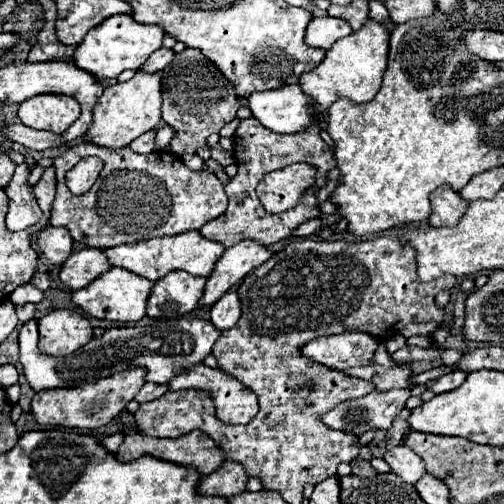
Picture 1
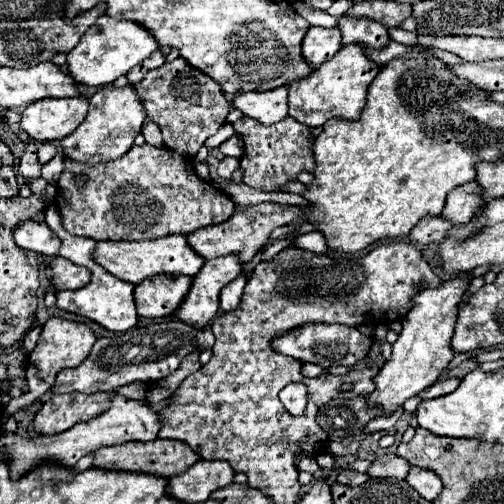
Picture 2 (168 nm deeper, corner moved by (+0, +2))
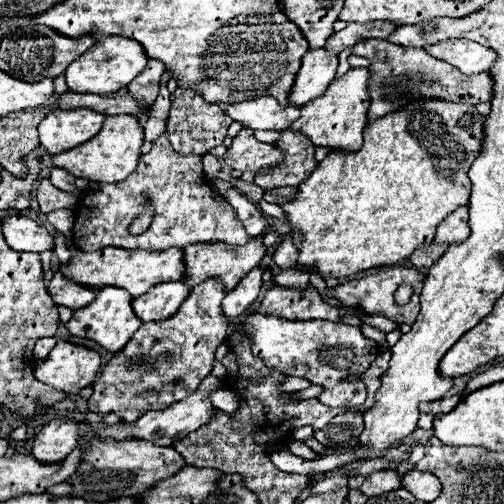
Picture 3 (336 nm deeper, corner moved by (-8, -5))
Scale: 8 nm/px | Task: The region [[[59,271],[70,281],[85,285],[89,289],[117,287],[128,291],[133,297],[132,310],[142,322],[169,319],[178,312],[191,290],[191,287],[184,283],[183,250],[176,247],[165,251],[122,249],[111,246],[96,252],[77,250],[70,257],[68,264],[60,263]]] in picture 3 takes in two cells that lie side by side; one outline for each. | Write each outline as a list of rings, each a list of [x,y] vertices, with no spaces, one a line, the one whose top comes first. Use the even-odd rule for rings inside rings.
[[[108,246],[96,252],[77,250],[70,257],[68,264],[60,263],[59,271],[70,281],[74,281],[78,285],[85,285],[89,289],[117,287],[128,291],[133,299],[137,299],[154,285],[175,281],[184,282],[185,267],[183,250],[176,247],[165,251],[149,251]]]
[[[182,281],[154,285],[144,295],[133,299],[132,310],[142,322],[169,319],[178,312],[190,290],[191,287]]]

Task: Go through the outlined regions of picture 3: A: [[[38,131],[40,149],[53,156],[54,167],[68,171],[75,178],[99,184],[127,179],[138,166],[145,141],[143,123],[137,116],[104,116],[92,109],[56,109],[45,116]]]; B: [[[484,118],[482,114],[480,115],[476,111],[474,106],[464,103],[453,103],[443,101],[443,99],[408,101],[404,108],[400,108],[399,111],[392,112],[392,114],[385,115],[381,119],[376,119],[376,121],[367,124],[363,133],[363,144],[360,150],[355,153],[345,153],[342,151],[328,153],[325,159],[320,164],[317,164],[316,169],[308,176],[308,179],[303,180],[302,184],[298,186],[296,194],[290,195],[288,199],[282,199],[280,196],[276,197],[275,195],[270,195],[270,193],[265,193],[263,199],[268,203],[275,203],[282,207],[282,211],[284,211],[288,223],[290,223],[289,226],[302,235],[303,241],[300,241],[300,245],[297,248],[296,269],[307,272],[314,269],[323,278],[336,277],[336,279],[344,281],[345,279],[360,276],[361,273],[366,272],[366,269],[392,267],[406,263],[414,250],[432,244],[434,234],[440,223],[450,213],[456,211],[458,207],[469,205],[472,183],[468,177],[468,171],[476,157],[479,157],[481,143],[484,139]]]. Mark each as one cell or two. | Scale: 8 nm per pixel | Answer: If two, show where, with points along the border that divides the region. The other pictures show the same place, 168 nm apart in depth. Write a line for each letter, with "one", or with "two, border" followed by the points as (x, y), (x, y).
A: two, border (106, 116), (99, 130), (91, 138), (71, 149), (52, 155)
B: one

